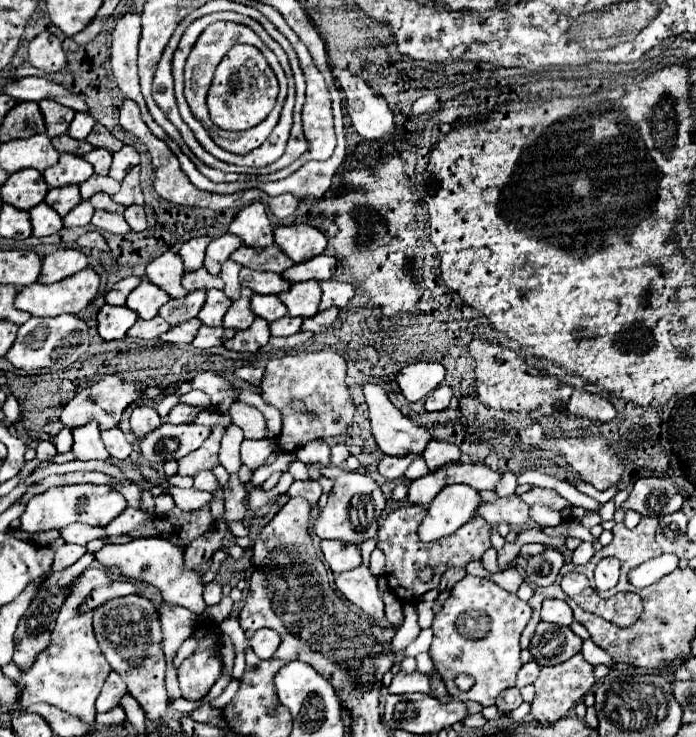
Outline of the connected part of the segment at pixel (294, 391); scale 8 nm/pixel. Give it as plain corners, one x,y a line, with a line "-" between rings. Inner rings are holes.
313,351
271,359
261,379
261,391
265,403
281,411
283,429
277,437
281,451
297,451
309,441
341,435
351,427
355,419
355,405
345,383
345,359
335,351
-
295,399
303,401
307,405
307,411
315,413
317,417
309,419
305,413
295,411

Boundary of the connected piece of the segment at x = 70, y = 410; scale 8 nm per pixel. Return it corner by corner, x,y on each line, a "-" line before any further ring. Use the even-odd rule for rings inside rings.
107,375
101,381
97,381
95,385
83,389
81,393
77,393
67,405
63,405
59,421
65,427
69,427
69,429
81,427
81,425
85,425
89,421
97,421
101,429
113,429
121,421
123,409
127,405
131,405
131,403
139,403
141,389
143,389
141,385
135,385
135,383
129,383
129,381
121,381
117,375

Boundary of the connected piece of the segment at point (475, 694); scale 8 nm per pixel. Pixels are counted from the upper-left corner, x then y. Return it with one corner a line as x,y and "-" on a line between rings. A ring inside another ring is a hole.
473,575
463,577
451,589
449,599
443,603
441,611
435,613
435,619
433,619
433,625
431,625
433,643
431,643
429,655
433,659
433,665
435,665
437,673
443,677
449,695
459,699
459,701
477,701
483,707
487,707
487,705
495,703
495,697
503,689
513,687
517,671
521,667
521,661
519,661
519,651
521,651
519,649
519,637
521,637
521,631
525,629
529,617
531,617
529,605
523,603
515,593
509,593
509,591
501,589
499,585
495,585
489,579
481,579
481,577
473,577
-
461,673
471,675
475,679
475,683
473,683
473,687
469,691
461,691
455,685
455,679

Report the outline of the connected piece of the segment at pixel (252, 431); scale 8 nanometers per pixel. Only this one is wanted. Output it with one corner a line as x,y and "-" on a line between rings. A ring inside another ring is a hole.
233,403
229,415
232,423
245,431
245,438
258,440
267,437
265,417
255,407
245,403

